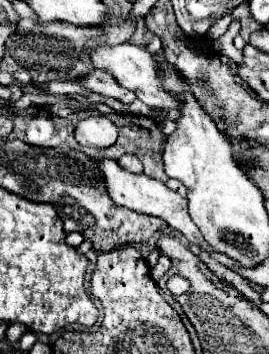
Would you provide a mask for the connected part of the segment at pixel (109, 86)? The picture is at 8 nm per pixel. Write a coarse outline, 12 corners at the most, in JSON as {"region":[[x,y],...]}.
{"region":[[106,70],[90,72],[80,82],[96,94],[134,100]]}

